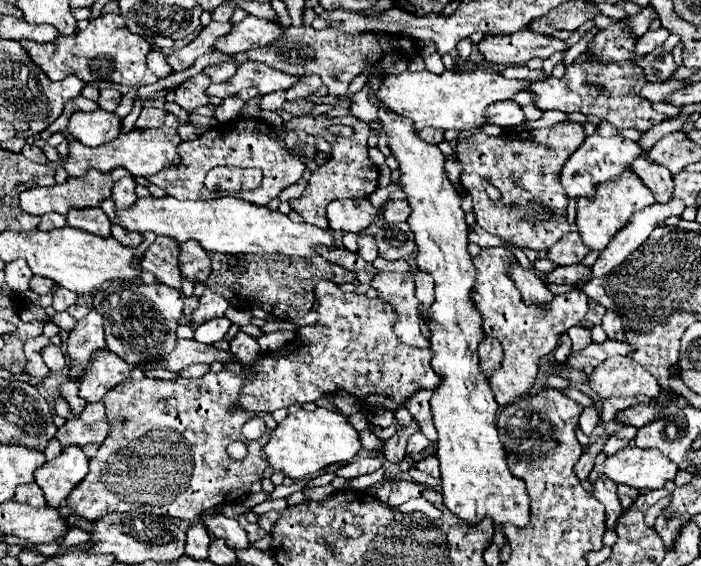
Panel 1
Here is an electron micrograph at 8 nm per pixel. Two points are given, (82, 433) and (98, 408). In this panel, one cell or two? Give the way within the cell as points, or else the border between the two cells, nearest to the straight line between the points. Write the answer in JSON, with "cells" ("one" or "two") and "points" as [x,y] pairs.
{"cells":"two","points":[[79,417],[85,423],[94,423],[105,419]]}

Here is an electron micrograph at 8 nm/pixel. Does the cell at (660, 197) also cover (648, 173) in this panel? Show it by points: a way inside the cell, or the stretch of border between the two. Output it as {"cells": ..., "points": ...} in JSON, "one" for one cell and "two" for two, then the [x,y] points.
{"cells":"one","points":[[658,183]]}

